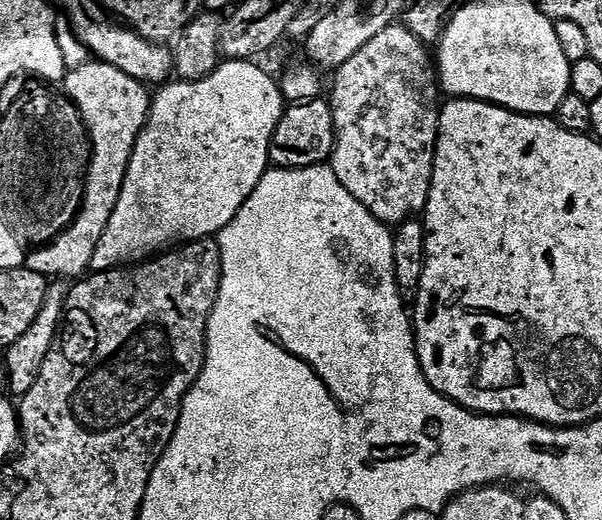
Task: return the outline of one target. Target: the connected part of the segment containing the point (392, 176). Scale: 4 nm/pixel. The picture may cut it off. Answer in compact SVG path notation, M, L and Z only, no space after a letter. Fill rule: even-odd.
M396 23L385 27L385 31L381 31L381 35L369 39L369 43L365 43L365 47L361 47L361 51L357 51L357 55L353 55L353 59L349 59L349 63L345 63L338 69L334 74L335 86L332 87L331 94L329 94L335 120L335 152L331 155L329 168L337 175L337 179L341 179L341 187L345 187L345 191L349 191L349 195L353 195L353 199L357 199L357 203L361 203L361 207L368 209L379 222L388 227L418 218L426 210L429 199L433 167L435 166L435 144L439 138L441 86L437 80L436 62L433 60L432 54L430 57L427 52L429 52L428 46L422 45L417 39L417 35L413 35L413 31L409 31L406 25Z

